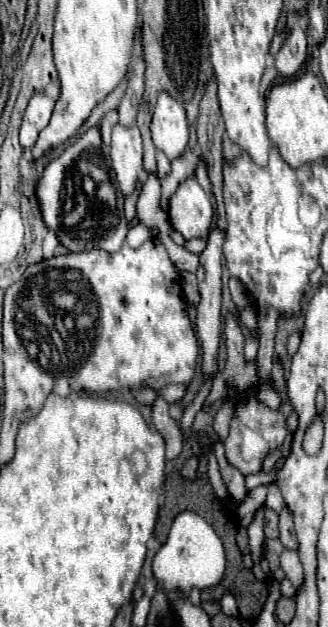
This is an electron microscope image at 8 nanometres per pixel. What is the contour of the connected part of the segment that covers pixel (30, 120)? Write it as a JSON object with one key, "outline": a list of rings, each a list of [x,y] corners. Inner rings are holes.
{"outline":[[[38,92],[30,98],[28,108],[24,112],[24,120],[20,126],[20,144],[22,148],[32,148],[38,134],[48,126],[52,116],[54,100],[50,100],[46,94]]]}

